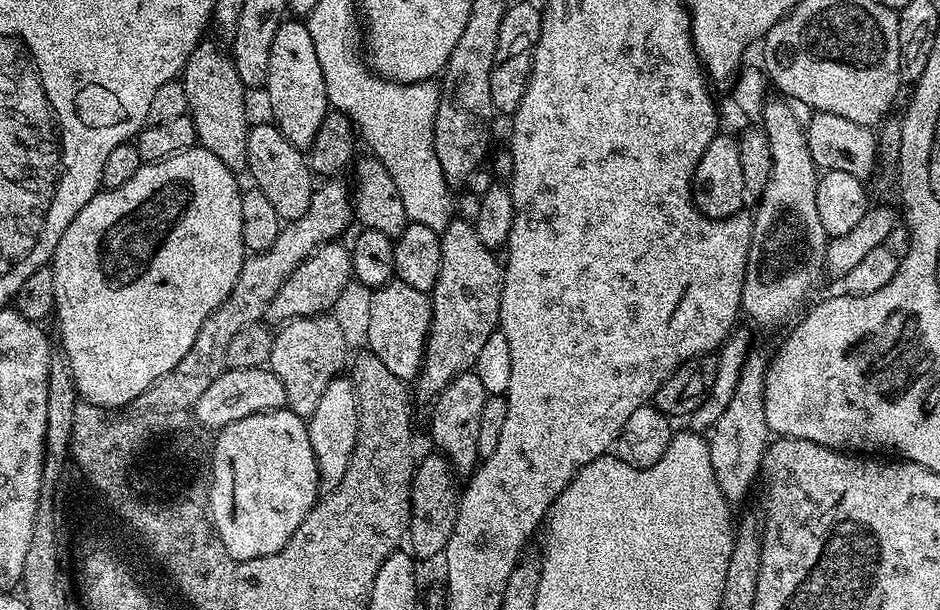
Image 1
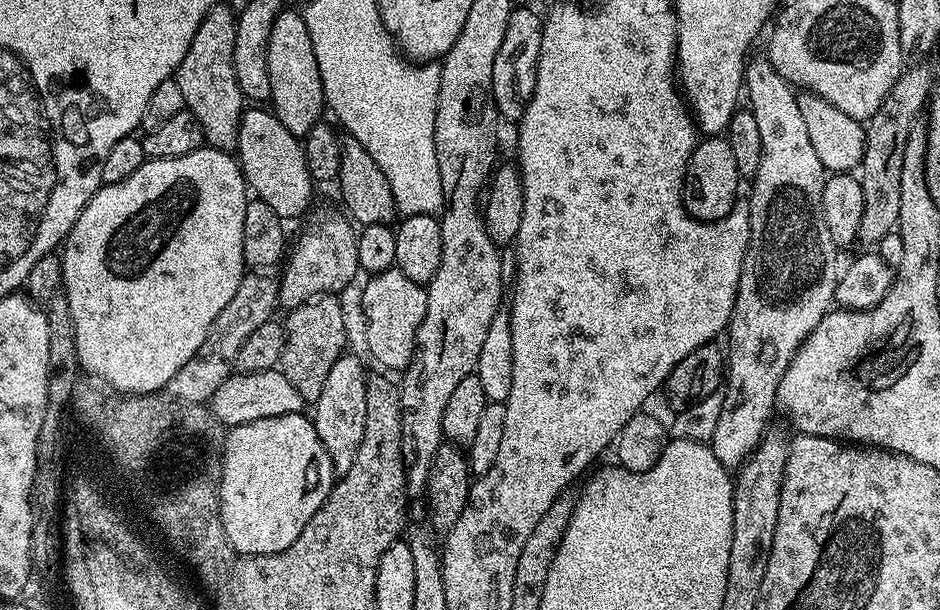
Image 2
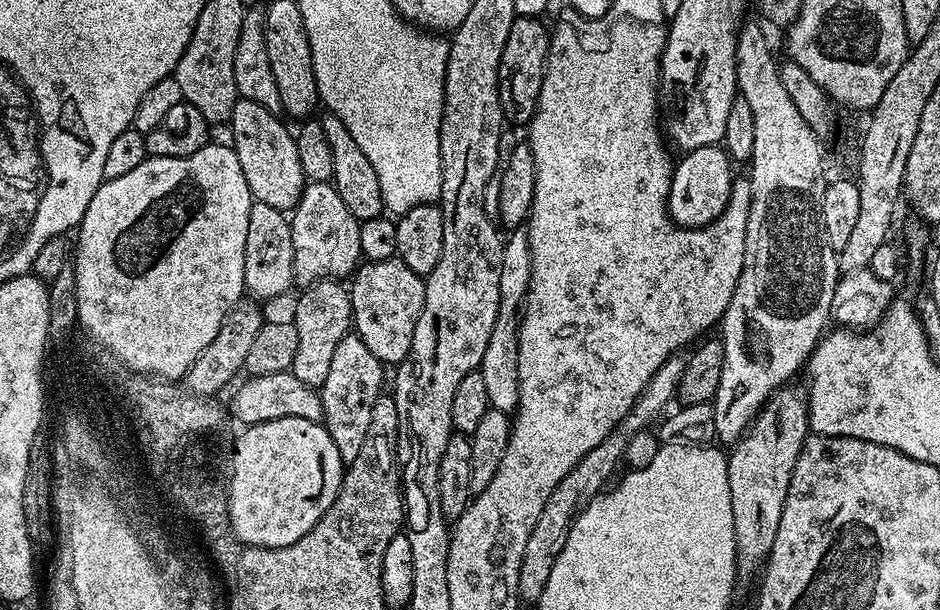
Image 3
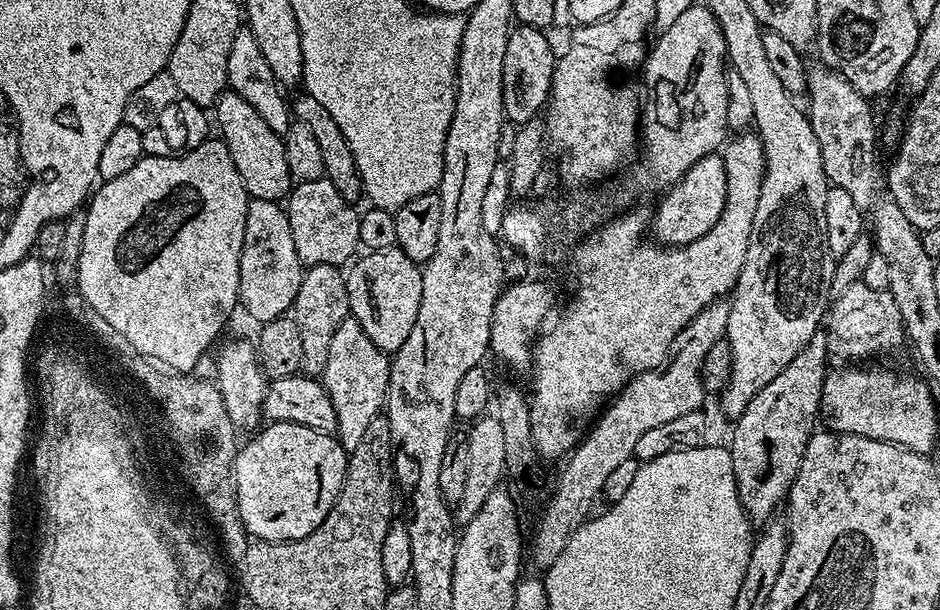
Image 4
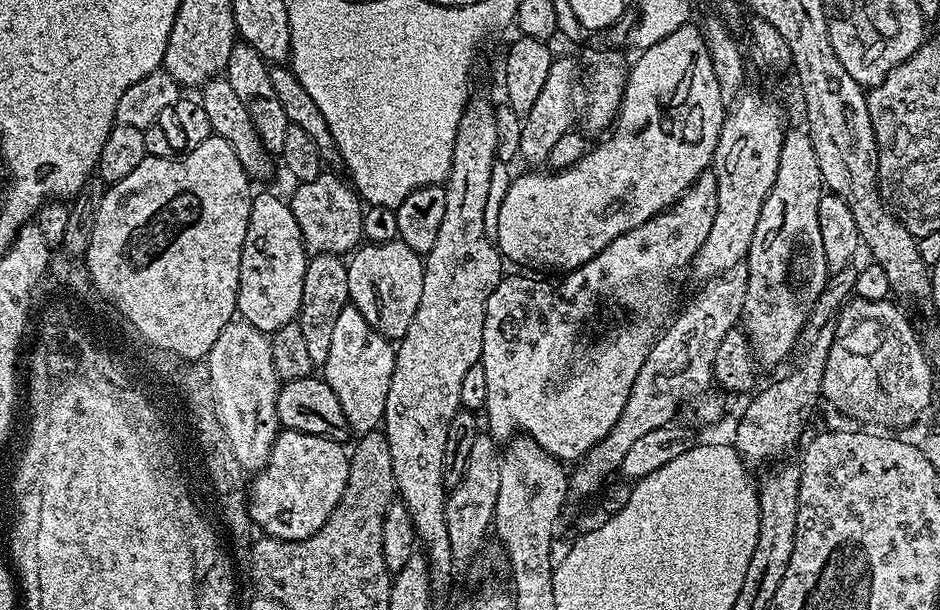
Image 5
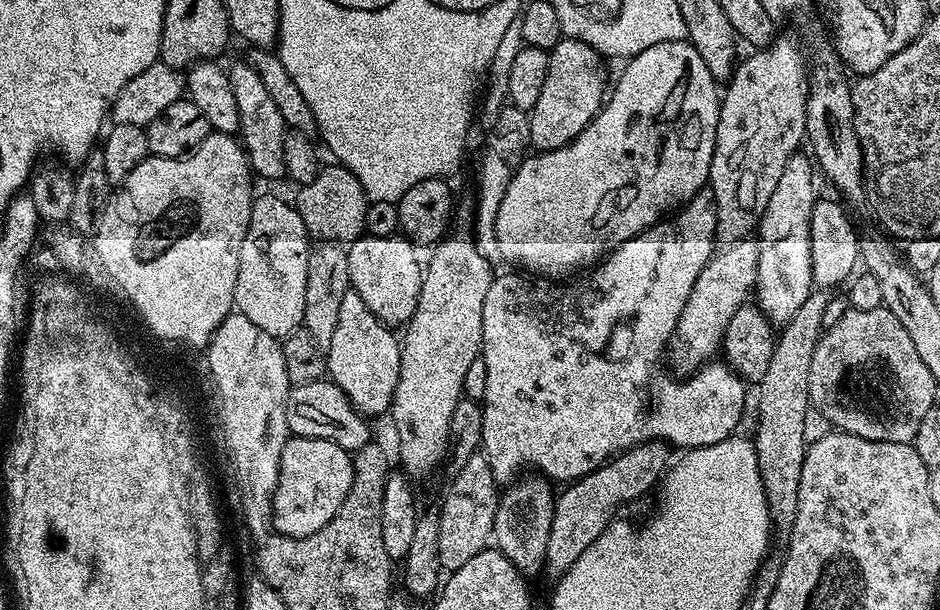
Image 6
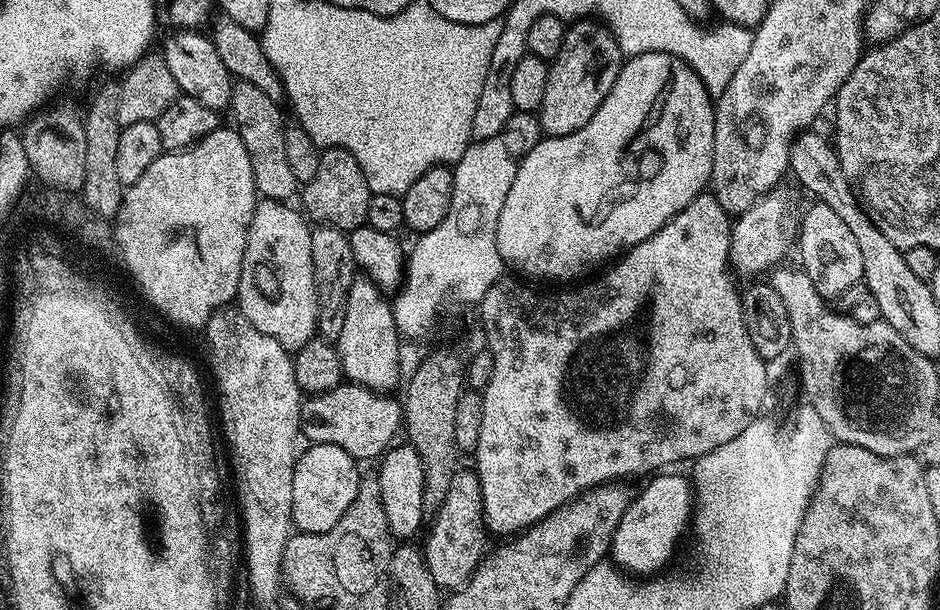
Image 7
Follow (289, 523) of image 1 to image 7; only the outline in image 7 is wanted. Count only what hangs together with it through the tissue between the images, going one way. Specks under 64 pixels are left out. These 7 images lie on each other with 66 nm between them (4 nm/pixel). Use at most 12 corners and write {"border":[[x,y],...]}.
{"border":[[309,443],[292,465],[297,533],[325,532],[354,502],[361,469]]}

